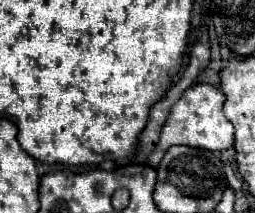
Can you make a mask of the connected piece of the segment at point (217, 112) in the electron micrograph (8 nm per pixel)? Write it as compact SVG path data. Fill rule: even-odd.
M195 84L191 88L185 90L185 94L181 96L181 100L171 108L169 120L161 130L161 140L155 146L155 150L149 154L147 164L157 168L161 158L165 156L165 152L171 146L177 144L185 144L185 146L193 146L193 148L205 148L205 150L227 150L233 146L233 124L225 118L223 114L223 102L225 102L225 94L221 88L215 88L211 84Z

